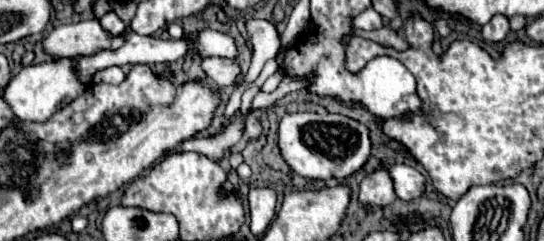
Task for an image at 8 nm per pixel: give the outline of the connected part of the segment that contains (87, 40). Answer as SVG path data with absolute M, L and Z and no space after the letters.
M98 19L80 21L76 25L58 25L42 37L42 49L50 57L76 57L96 53L100 49L118 49L120 37L110 37Z

